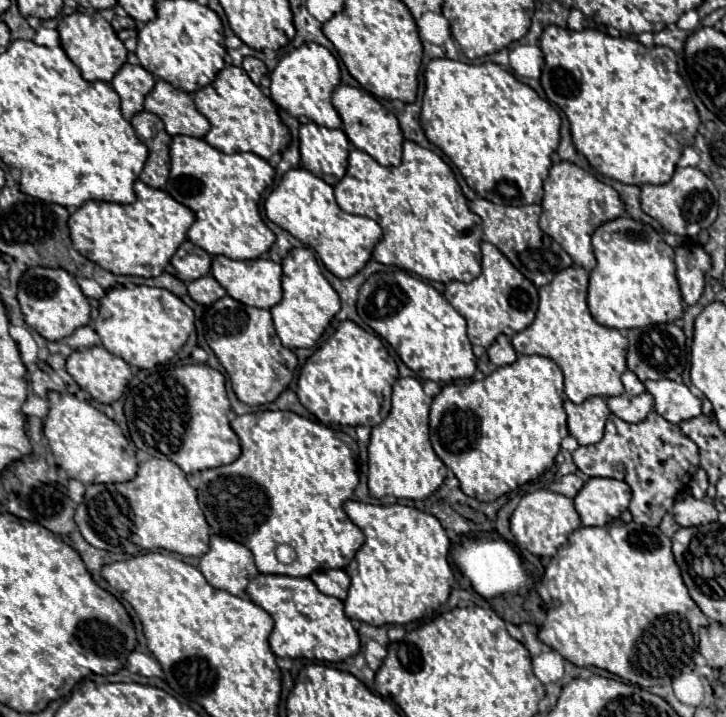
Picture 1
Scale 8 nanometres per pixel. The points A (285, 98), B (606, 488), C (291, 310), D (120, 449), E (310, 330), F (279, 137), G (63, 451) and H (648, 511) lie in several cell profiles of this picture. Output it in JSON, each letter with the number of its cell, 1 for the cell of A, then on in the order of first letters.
{"A":1,"B":2,"C":3,"D":4,"E":3,"F":5,"G":4,"H":6}

